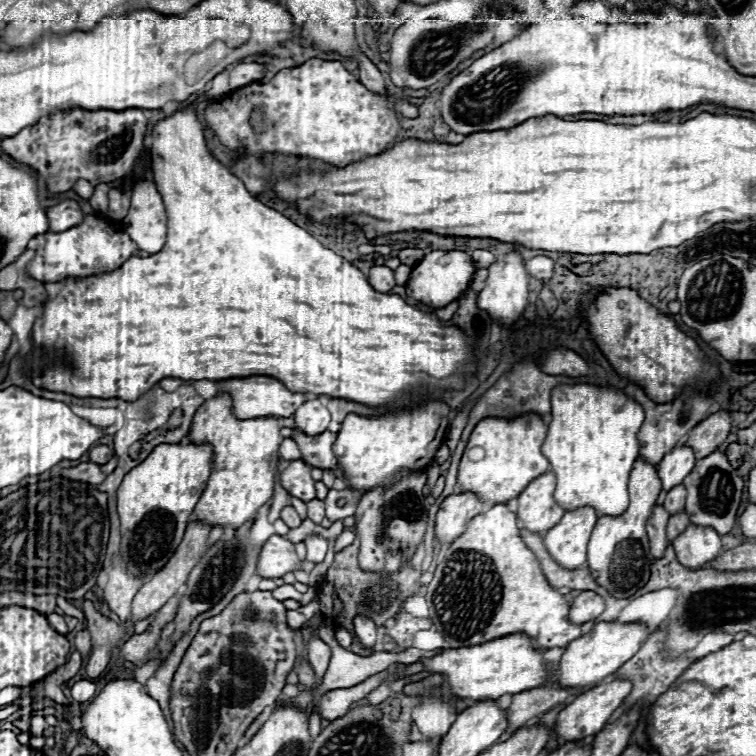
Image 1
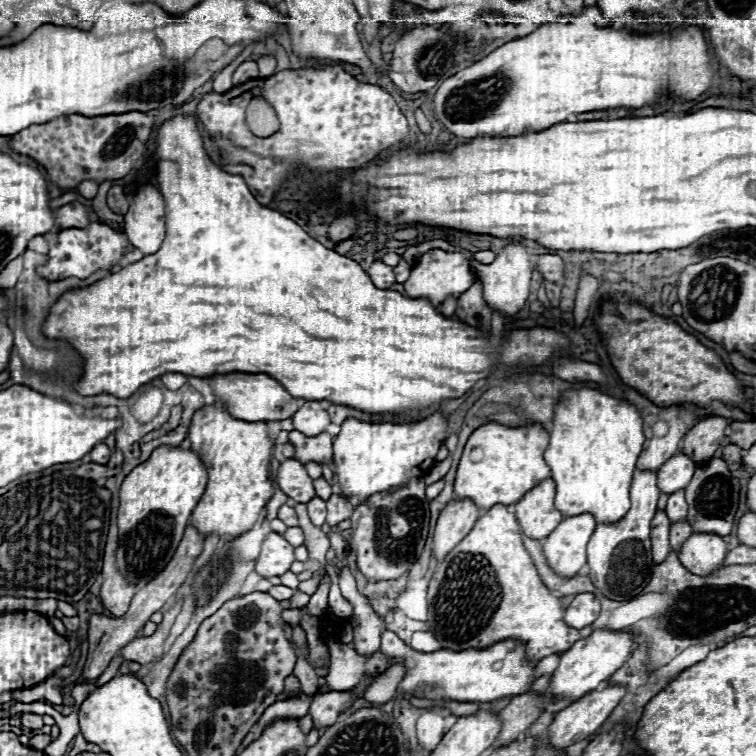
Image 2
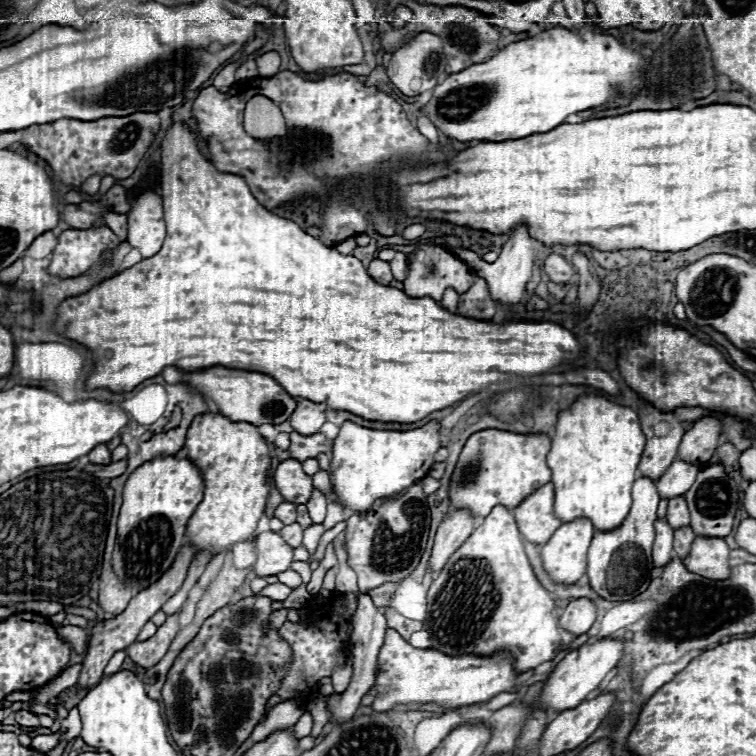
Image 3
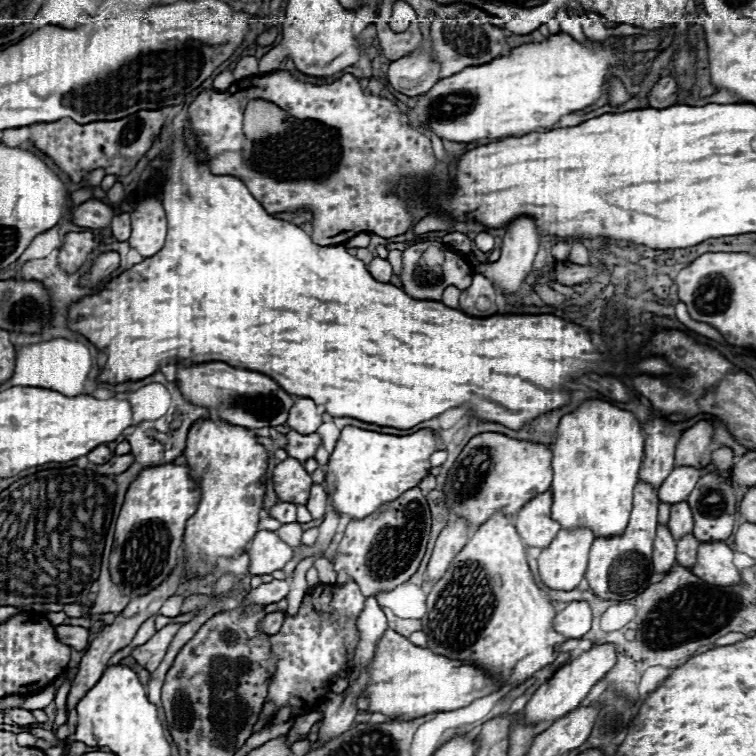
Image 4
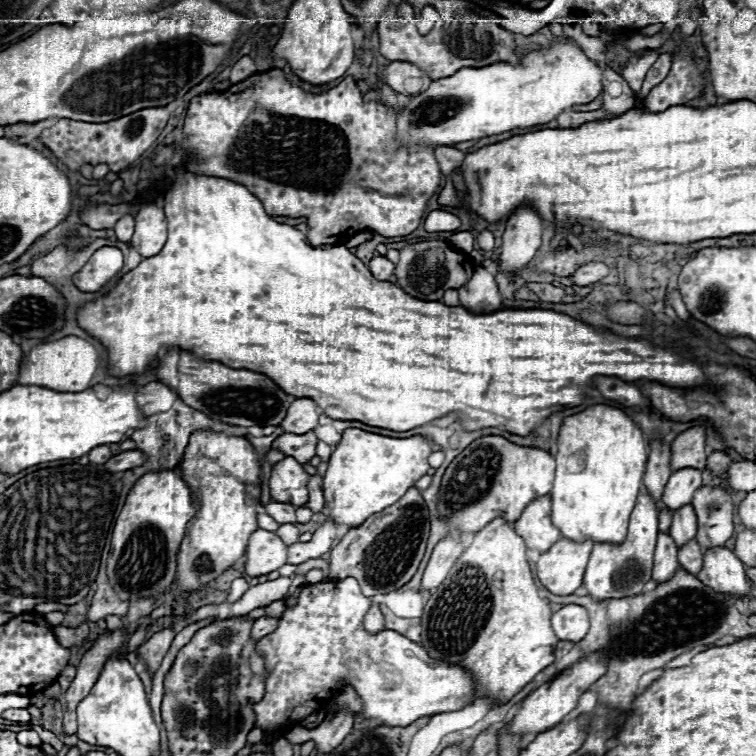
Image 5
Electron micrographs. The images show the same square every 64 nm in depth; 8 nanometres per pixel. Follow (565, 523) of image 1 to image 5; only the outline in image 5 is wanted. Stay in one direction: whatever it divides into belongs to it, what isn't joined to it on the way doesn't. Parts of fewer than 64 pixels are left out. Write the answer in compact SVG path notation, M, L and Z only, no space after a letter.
M566 538L558 540L548 552L544 552L536 564L540 570L540 582L556 596L570 596L582 586L592 542L576 544Z

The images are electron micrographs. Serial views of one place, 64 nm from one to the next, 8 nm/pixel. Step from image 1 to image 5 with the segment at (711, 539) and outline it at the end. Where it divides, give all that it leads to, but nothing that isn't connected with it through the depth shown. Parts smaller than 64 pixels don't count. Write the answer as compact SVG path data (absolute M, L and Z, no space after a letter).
M710 548L704 552L704 568L700 570L698 580L702 580L714 592L726 596L744 598L750 592L746 568L734 556L734 552L726 548Z

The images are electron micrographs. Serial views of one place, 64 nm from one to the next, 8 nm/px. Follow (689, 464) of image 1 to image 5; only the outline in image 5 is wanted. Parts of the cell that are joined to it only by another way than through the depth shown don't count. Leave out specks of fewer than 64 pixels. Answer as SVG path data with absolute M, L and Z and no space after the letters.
M682 468L676 470L666 488L664 488L664 496L662 502L670 508L670 510L678 510L682 506L692 504L696 490L702 486L702 474L696 468Z

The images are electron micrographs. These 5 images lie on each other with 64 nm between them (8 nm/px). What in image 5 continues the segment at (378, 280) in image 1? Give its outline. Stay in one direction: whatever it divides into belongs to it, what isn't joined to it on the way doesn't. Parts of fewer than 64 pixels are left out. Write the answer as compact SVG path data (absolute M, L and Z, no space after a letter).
M374 256L374 258L368 262L368 268L370 268L370 272L372 272L378 280L388 280L388 278L392 276L392 272L394 272L394 264L392 264L388 258L384 258L384 256Z

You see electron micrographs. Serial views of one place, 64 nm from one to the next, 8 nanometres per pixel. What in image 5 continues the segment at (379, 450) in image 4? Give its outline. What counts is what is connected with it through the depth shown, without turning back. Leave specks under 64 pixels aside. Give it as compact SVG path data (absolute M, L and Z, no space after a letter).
M348 428L342 434L340 444L330 456L328 470L324 474L324 500L326 514L332 522L346 528L360 526L368 516L392 506L408 488L420 480L428 466L428 456L432 454L430 442L424 436L410 438L388 438L358 428Z

